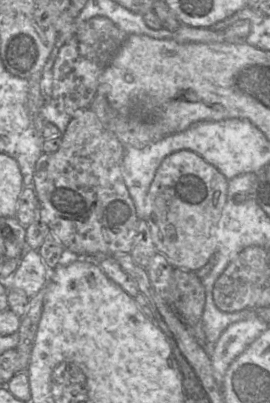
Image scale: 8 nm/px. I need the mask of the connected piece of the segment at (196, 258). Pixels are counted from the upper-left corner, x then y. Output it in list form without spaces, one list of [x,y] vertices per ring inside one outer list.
[[[177,150],[162,160],[145,197],[145,221],[149,226],[151,238],[156,250],[163,254],[174,268],[195,272],[203,267],[217,250],[218,226],[227,199],[227,188],[228,179],[215,166],[191,150]]]

